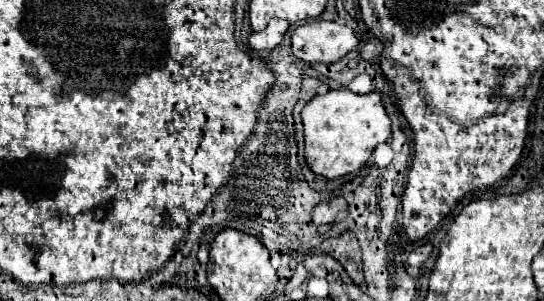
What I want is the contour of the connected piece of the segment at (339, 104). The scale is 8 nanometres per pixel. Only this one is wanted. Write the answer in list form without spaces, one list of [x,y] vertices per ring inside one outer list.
[[[347,88],[341,90],[329,90],[323,96],[315,96],[301,112],[303,118],[303,126],[305,126],[305,160],[311,166],[311,170],[323,178],[339,178],[343,174],[349,172],[357,172],[359,168],[363,168],[369,160],[369,156],[373,154],[375,146],[379,142],[387,142],[393,134],[391,130],[391,120],[387,116],[387,110],[383,106],[381,94],[379,92],[369,92],[369,94],[355,94]]]

